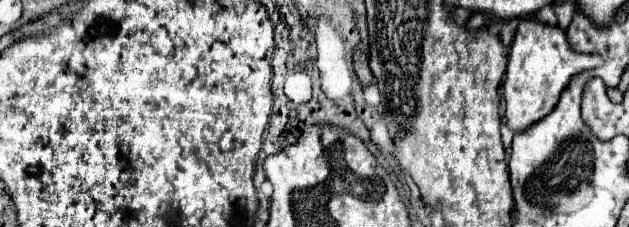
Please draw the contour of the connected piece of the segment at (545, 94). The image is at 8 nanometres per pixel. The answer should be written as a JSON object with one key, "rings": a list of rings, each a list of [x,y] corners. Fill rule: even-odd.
{"rings":[[[535,18],[519,20],[519,26],[509,50],[509,64],[503,80],[503,96],[507,102],[507,110],[505,110],[507,126],[513,132],[521,132],[529,124],[547,116],[551,108],[557,104],[561,90],[569,84],[571,76],[583,70],[597,68],[601,66],[601,62],[603,60],[599,54],[575,52],[563,28],[543,24]]]}

